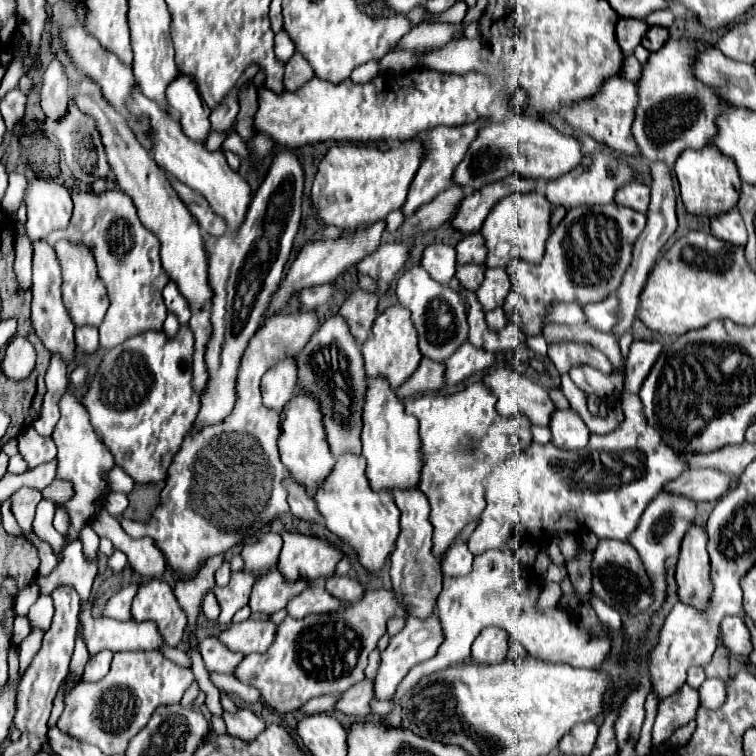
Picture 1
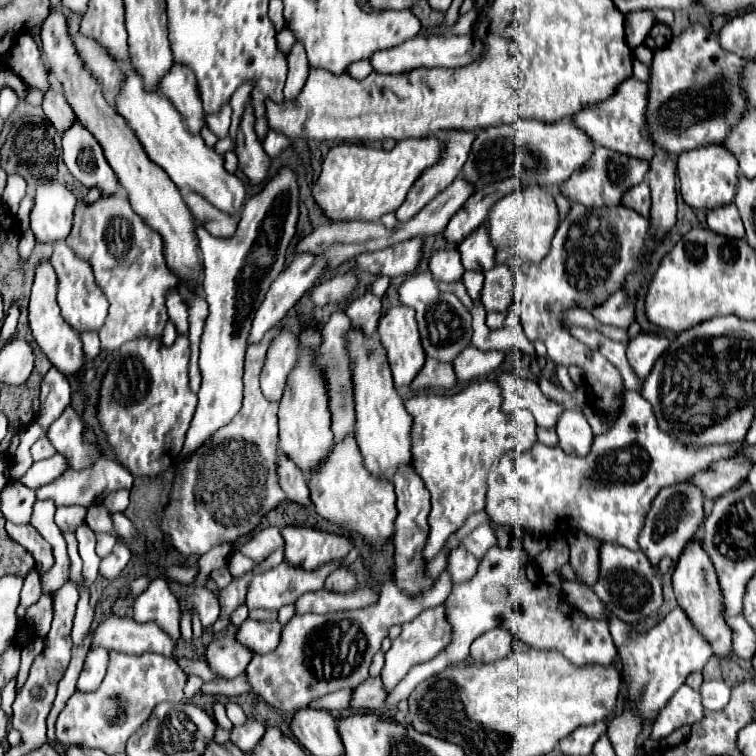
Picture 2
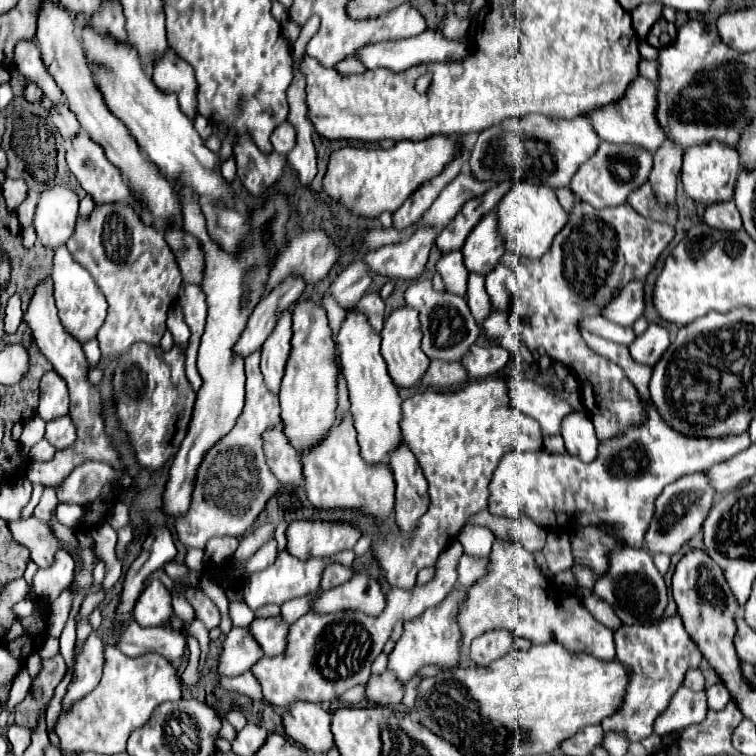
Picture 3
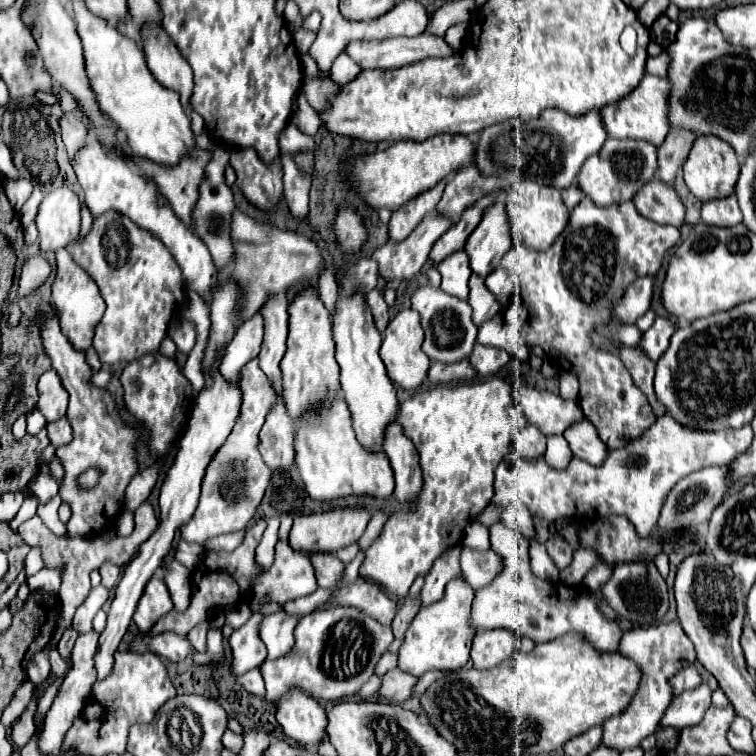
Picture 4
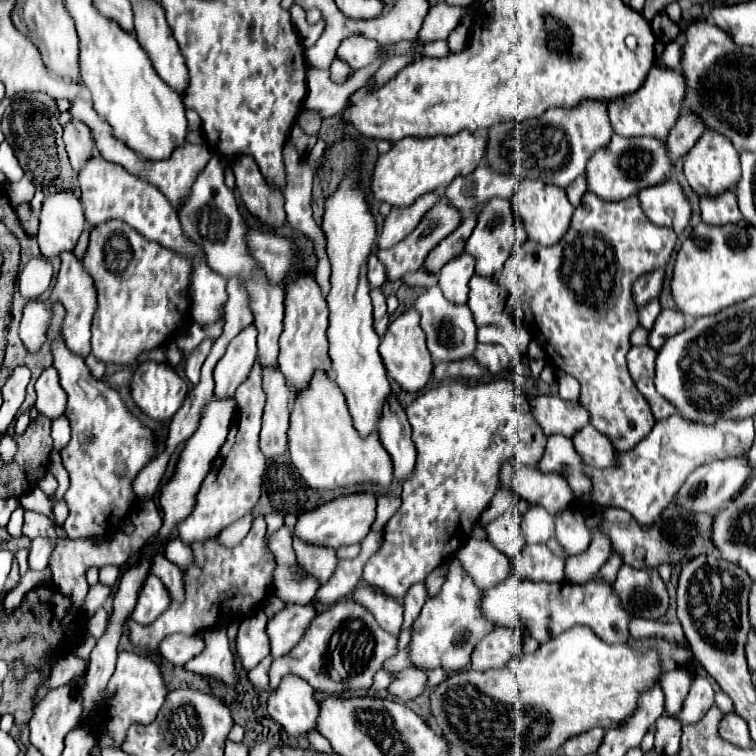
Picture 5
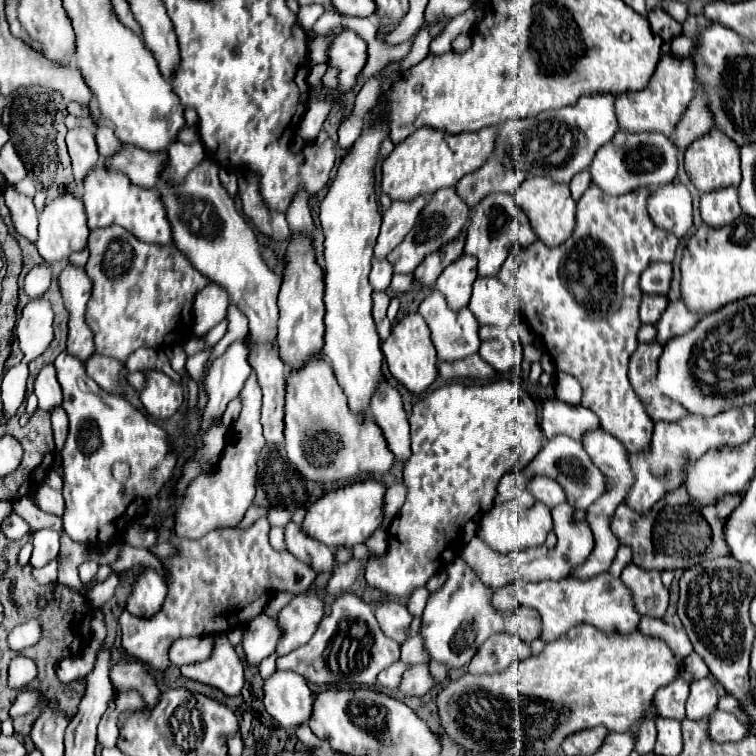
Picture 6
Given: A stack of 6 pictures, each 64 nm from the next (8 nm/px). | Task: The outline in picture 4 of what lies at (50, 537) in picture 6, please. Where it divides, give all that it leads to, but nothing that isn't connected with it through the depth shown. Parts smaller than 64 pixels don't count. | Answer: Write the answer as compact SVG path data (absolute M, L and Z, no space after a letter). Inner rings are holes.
M34 546L34 548L30 548L30 552L26 556L26 576L32 576L32 574L36 574L42 568L44 568L44 560L42 560L40 548Z

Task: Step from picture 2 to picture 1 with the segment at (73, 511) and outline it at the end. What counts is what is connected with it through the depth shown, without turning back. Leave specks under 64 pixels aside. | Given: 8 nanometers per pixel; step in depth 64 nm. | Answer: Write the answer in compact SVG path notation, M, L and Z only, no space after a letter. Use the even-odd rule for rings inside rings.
M58 508L56 510L56 516L54 516L54 528L60 532L60 534L68 534L68 528L70 528L70 516L66 510Z

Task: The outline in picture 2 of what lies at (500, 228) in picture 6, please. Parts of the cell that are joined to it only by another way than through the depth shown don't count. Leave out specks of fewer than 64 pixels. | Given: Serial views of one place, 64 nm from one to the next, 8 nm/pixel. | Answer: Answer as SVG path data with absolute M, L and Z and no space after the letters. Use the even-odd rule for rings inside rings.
M488 220L474 230L470 236L466 236L462 240L462 244L458 246L460 254L462 254L462 264L466 270L480 270L486 272L492 266L496 266L496 248L490 240L488 234Z

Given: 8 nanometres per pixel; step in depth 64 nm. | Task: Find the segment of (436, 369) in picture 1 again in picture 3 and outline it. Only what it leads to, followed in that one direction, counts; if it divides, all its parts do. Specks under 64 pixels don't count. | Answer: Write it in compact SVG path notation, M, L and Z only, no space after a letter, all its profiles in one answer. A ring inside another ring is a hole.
M432 362L426 370L422 384L426 386L456 386L462 382L468 382L470 376L468 370L460 366L460 362Z

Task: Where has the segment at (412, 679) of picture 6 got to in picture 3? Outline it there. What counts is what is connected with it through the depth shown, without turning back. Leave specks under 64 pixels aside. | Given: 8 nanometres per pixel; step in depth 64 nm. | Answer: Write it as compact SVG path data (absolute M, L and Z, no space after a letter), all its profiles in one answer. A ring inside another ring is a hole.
M386 670L380 676L372 676L366 688L366 698L372 704L380 704L380 706L390 706L390 704L400 704L404 698L404 682L396 678L396 674L392 674L390 670Z

